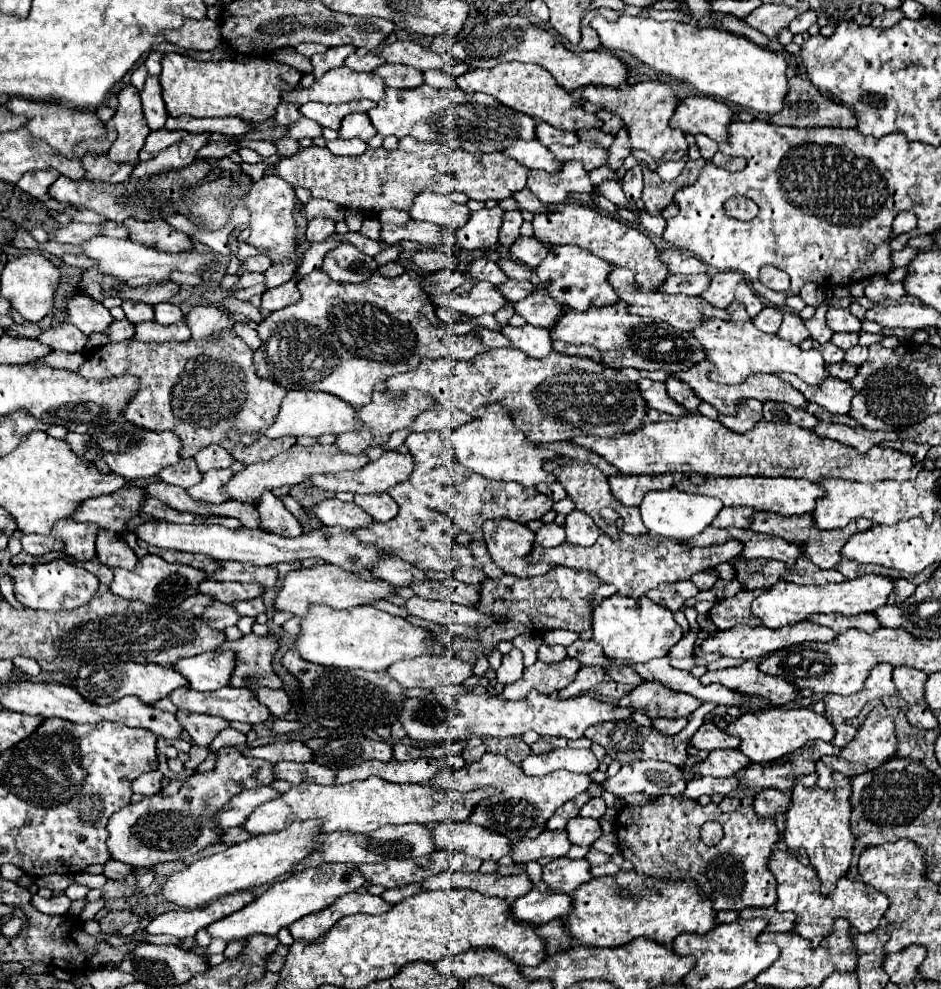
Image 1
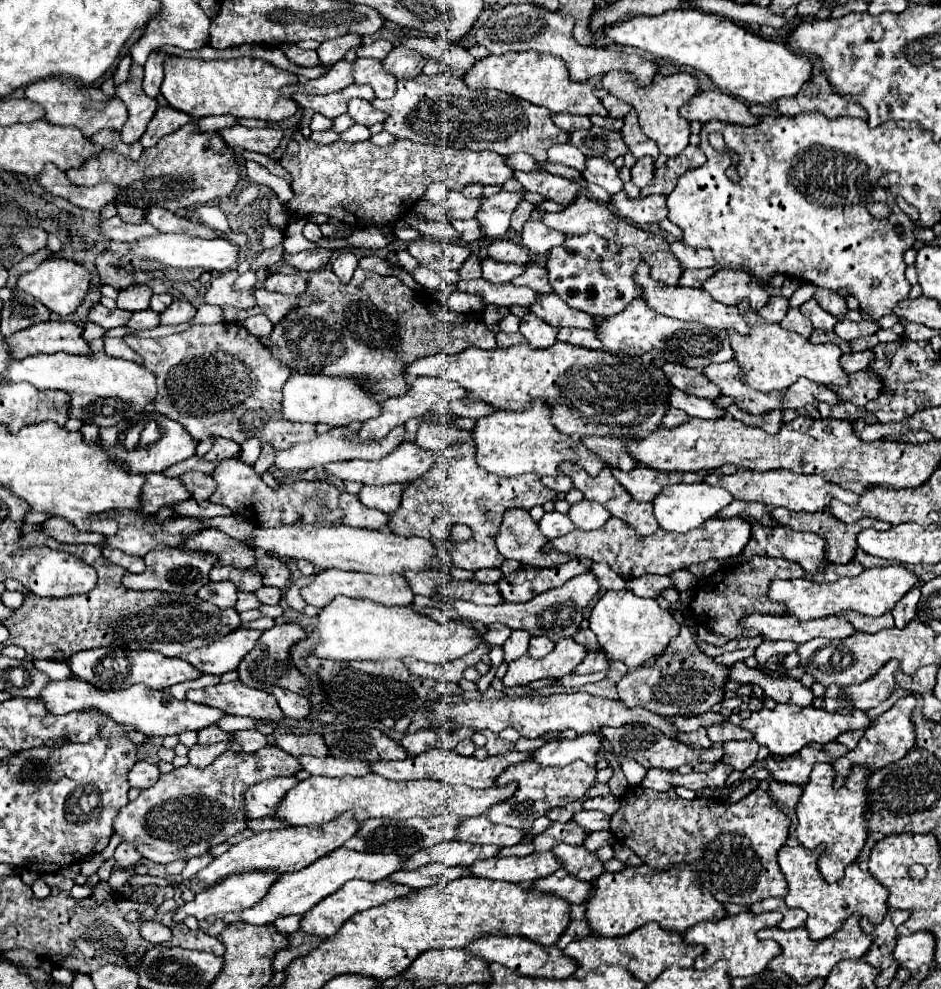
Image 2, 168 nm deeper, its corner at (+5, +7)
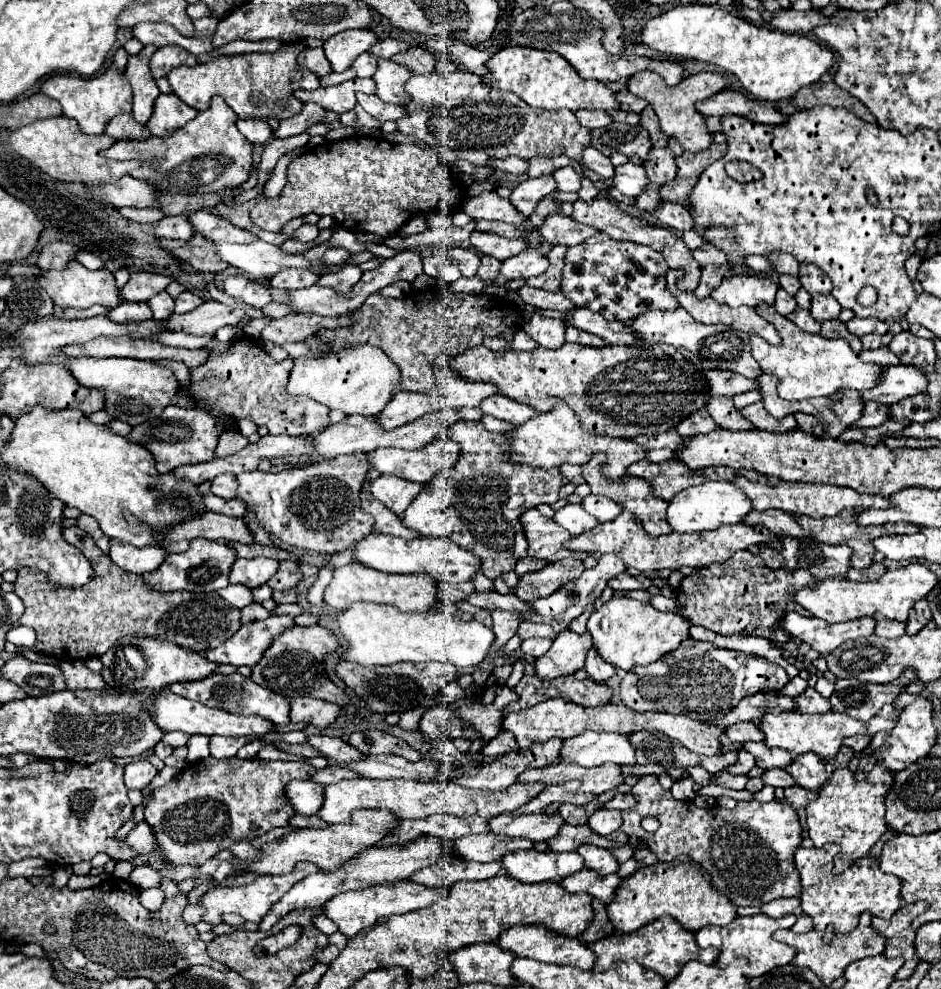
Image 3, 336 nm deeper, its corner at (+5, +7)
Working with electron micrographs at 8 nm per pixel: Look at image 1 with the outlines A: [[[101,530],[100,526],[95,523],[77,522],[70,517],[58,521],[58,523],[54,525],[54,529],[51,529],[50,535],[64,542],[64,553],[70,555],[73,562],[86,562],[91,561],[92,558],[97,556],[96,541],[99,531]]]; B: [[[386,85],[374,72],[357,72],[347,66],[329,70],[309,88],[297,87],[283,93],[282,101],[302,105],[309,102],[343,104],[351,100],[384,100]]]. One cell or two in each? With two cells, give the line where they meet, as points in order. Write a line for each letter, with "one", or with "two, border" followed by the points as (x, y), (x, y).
A: one
B: one

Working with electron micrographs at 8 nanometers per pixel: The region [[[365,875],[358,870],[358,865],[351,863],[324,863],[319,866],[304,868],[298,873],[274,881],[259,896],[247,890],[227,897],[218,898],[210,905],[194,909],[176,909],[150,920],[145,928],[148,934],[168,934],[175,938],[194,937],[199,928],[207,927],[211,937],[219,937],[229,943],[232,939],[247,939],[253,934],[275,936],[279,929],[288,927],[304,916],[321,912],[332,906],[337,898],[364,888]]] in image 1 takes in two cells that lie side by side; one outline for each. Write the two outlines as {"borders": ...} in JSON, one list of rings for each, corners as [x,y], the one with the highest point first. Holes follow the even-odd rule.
{"borders":[[[[324,863],[304,868],[280,881],[274,881],[254,902],[218,922],[213,922],[207,930],[211,937],[222,938],[227,943],[232,939],[247,939],[253,934],[275,936],[279,929],[288,927],[304,916],[326,910],[337,898],[364,888],[364,882],[365,875],[358,870],[358,865],[351,863]]],[[[247,890],[218,898],[218,901],[210,902],[205,907],[169,911],[150,920],[144,931],[151,935],[168,934],[180,939],[194,937],[199,928],[208,927],[238,912],[257,897],[253,891]]]]}

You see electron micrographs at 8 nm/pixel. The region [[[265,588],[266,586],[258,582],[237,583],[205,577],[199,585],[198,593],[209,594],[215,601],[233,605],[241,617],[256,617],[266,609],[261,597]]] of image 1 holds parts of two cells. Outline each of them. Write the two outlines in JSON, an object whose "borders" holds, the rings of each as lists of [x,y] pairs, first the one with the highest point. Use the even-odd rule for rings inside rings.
{"borders":[[[[205,577],[199,585],[198,593],[209,594],[215,601],[227,604],[252,600],[261,597],[266,586],[255,583],[237,583],[233,581],[219,581]]],[[[258,597],[252,600],[244,600],[235,602],[232,604],[236,608],[238,614],[242,616],[256,617],[261,612],[265,612],[265,604],[263,604],[263,598]]]]}

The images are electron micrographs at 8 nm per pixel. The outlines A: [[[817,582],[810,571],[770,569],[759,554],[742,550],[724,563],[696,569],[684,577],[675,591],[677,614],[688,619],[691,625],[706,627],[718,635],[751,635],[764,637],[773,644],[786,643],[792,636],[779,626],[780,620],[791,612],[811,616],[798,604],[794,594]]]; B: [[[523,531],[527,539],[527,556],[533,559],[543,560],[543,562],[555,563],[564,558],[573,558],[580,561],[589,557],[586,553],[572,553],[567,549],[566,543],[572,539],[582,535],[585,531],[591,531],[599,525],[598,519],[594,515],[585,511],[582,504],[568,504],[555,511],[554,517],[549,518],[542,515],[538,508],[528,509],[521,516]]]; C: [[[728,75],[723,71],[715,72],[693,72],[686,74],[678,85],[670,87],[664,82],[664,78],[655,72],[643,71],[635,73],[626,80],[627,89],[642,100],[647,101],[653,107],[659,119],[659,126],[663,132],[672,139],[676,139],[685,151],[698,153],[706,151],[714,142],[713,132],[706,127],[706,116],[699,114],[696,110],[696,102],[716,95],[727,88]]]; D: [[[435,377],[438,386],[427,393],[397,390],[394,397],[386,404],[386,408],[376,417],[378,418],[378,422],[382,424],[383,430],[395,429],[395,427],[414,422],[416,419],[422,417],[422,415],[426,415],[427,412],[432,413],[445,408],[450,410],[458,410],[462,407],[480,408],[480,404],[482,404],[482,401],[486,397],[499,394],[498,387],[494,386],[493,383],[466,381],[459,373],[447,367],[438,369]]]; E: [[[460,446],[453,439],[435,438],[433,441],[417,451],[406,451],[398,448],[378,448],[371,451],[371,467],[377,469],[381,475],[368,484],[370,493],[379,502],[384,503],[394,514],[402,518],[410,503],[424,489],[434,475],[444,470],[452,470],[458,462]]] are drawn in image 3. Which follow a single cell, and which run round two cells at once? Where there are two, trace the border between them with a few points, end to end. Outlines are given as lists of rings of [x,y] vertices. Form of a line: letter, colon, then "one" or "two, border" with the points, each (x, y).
A: one
B: two, border (553, 517), (562, 526), (572, 536)
C: one
D: one
E: two, border (381, 474), (400, 476), (423, 484)

